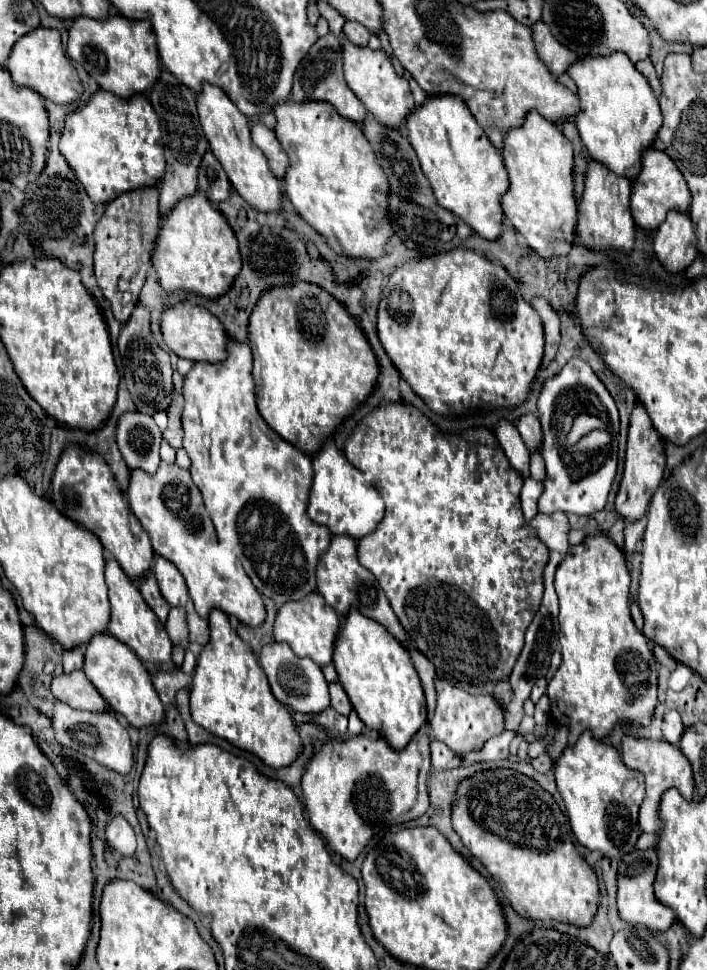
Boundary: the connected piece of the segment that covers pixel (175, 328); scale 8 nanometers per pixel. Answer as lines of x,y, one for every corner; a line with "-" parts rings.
181,301
173,307
167,307
161,313
161,335
165,345
179,357
191,359
191,361
209,361
219,363
225,359
225,341
227,333
219,319
215,319
205,307
193,305
189,301

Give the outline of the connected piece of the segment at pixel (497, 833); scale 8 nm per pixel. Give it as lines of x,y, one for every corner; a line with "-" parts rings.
487,769
477,771
457,785
451,821
455,833
461,837
461,843
477,857
495,879
509,905
523,917
531,919
555,919
573,925
589,925
597,905
599,905
599,887
593,867
577,853
567,817
537,781
525,777
515,769

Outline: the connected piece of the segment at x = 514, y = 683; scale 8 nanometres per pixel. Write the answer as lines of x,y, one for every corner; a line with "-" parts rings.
551,551
549,553
549,563
545,565
545,573
543,573
545,593
543,593
543,601
541,601
541,607
535,613
535,617
533,617
533,621
531,621
531,625
527,629
525,647
523,647
523,651
521,651
517,663
515,663
515,669
511,673
511,687
515,689
515,695
513,695
513,701
505,707
505,727
507,729
519,729
519,723
523,719
523,701
529,697
535,681
547,673
551,655
555,653
557,643
559,643
559,621
557,621
559,607
557,607
557,595
555,595
555,589
553,589
553,575
555,575
555,569
561,563
561,559
563,559
561,553

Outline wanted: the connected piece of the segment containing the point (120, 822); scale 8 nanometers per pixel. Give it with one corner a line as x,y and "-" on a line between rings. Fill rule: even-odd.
113,815
105,827
105,843
111,851
121,857
131,857
135,853
135,833
121,815

